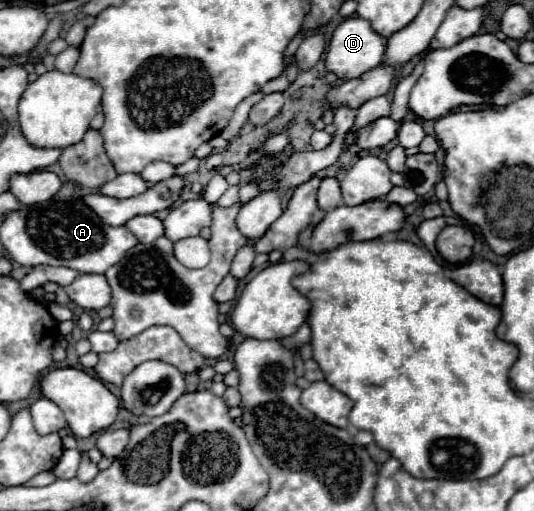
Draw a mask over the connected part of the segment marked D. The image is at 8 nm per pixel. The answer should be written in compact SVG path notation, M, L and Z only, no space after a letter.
M351 16L347 20L343 20L333 36L331 42L327 46L327 56L325 56L325 68L329 72L333 72L337 78L341 80L349 80L349 78L359 78L361 74L377 68L383 62L383 52L385 52L385 40L373 32L373 28L369 26L369 22L365 22L359 16Z

